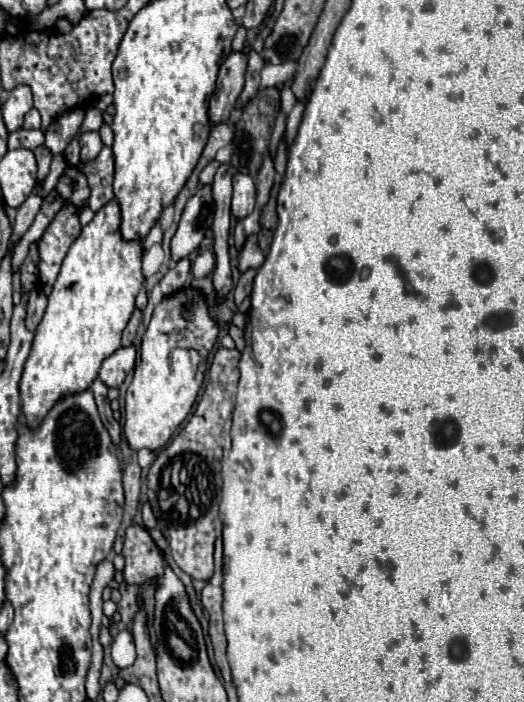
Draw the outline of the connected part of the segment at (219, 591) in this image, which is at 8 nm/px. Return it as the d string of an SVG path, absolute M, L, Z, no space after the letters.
M219 538L215 542L215 576L207 582L207 586L201 592L201 602L205 606L205 610L209 612L209 636L213 640L215 646L215 660L217 666L225 678L225 682L231 682L231 670L227 664L227 638L223 632L223 545L222 539Z

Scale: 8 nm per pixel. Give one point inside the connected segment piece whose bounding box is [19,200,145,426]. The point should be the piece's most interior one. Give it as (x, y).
(93, 297)

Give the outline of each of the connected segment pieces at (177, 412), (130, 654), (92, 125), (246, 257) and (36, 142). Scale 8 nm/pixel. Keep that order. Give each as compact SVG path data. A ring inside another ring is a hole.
M183 288L177 294L163 298L155 308L141 342L141 362L135 366L125 396L123 434L135 452L141 448L151 452L163 448L187 418L203 386L207 354L215 344L217 332L217 324L209 318L203 294L193 288ZM173 350L197 352L199 362L195 372L173 372Z
M123 630L117 634L117 638L111 642L111 656L113 656L113 662L119 666L119 668L129 668L137 654L135 654L135 644L133 644L133 636L129 630Z
M89 108L81 130L99 130L101 124L103 124L103 112L99 108Z
M247 236L243 250L239 252L239 272L245 272L249 268L259 268L263 260L265 256L257 246L257 236Z
M17 130L9 134L9 148L37 148L45 142L45 136L41 130Z

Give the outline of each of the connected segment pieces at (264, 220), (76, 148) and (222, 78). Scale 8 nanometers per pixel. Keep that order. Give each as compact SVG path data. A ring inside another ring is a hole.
M271 198L269 204L261 212L261 226L267 230L275 230L277 226L277 212L275 212L275 200Z
M79 136L70 142L63 153L64 159L67 164L77 166L80 163L80 144Z
M233 52L227 56L227 60L219 68L217 88L209 100L209 120L211 124L223 124L229 120L237 96L243 90L245 82L245 64L247 58L241 52Z

